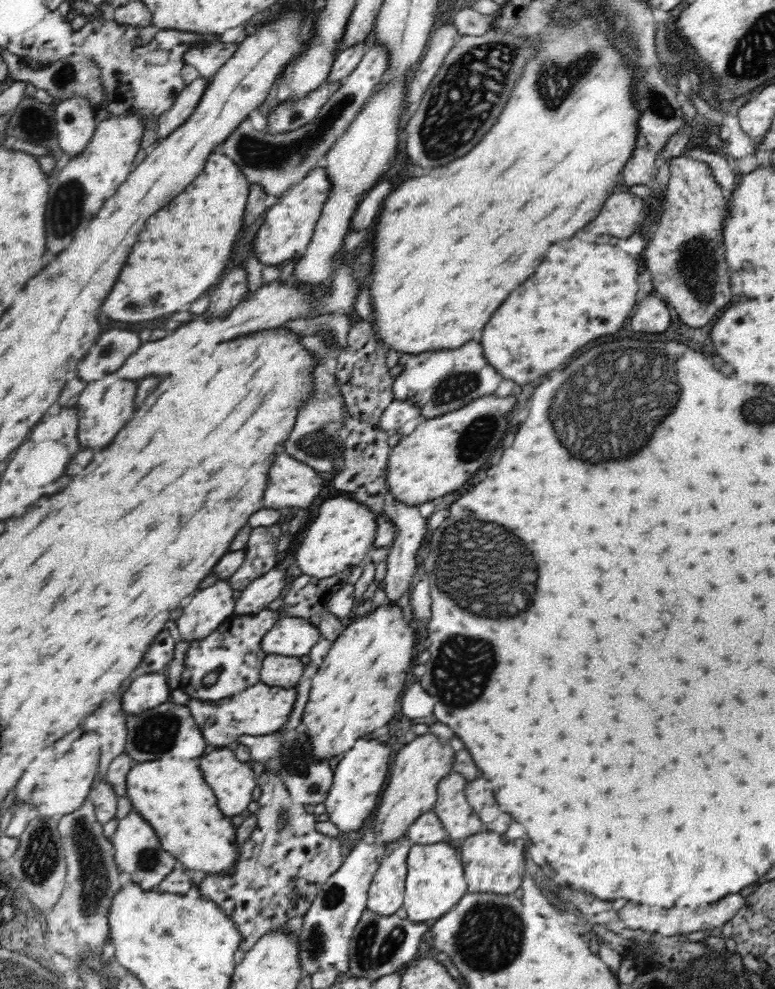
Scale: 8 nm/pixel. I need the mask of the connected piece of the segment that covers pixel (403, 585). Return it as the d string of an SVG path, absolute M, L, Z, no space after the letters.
M388 491L386 493L384 516L394 523L397 530L396 538L390 546L387 556L387 572L385 576L386 602L397 603L399 598L413 585L414 574L416 573L416 554L420 550L420 544L426 536L426 518L423 518L418 511L418 505L412 506L404 504Z

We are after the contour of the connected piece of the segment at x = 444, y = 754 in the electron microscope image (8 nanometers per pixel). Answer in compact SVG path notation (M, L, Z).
M424 734L417 736L410 744L404 744L394 758L390 780L386 790L380 794L378 810L372 822L372 830L362 837L362 841L380 846L395 843L396 840L407 836L411 824L425 812L433 809L436 804L438 783L442 778L451 774L454 767L454 756L456 750L450 744L442 744L438 736Z

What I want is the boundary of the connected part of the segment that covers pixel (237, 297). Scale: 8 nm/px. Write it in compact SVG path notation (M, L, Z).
M242 266L232 268L226 278L216 286L216 290L212 292L212 302L208 312L204 312L202 316L210 319L221 319L225 317L230 309L233 309L249 292L248 277L246 277L246 269Z

